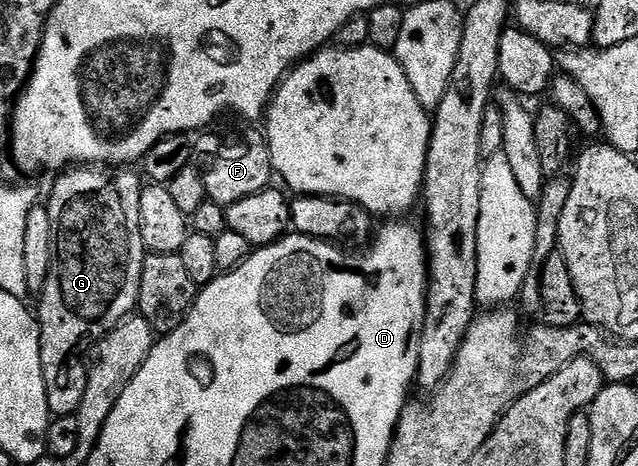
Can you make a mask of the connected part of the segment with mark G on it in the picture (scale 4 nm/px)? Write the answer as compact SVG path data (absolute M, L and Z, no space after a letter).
M76 165L65 170L59 176L60 180L52 187L52 196L46 200L46 206L50 213L50 225L52 226L52 264L50 273L46 277L46 285L39 292L40 311L38 310L38 322L40 324L40 356L42 357L42 377L46 381L46 401L48 410L53 416L75 415L82 405L82 397L86 394L86 381L88 380L88 363L86 356L100 342L101 337L110 333L123 319L129 318L137 310L140 301L140 282L142 281L142 265L144 264L145 250L142 241L142 229L140 228L140 193L142 190L141 176L135 175L135 170L124 165Z

